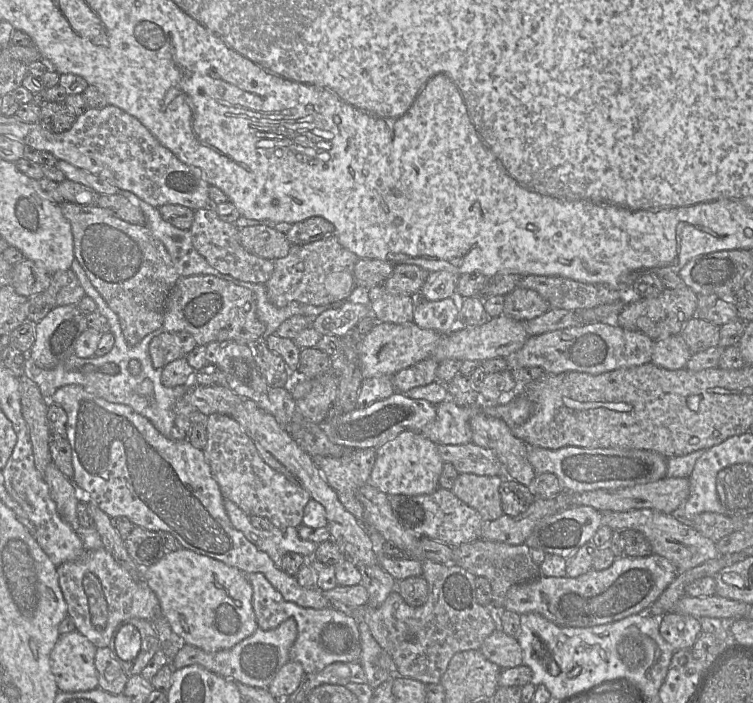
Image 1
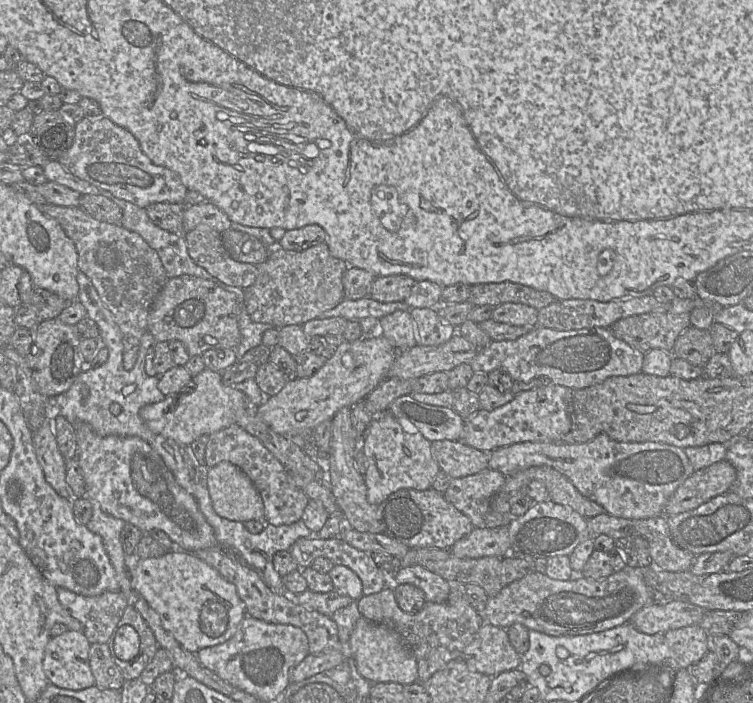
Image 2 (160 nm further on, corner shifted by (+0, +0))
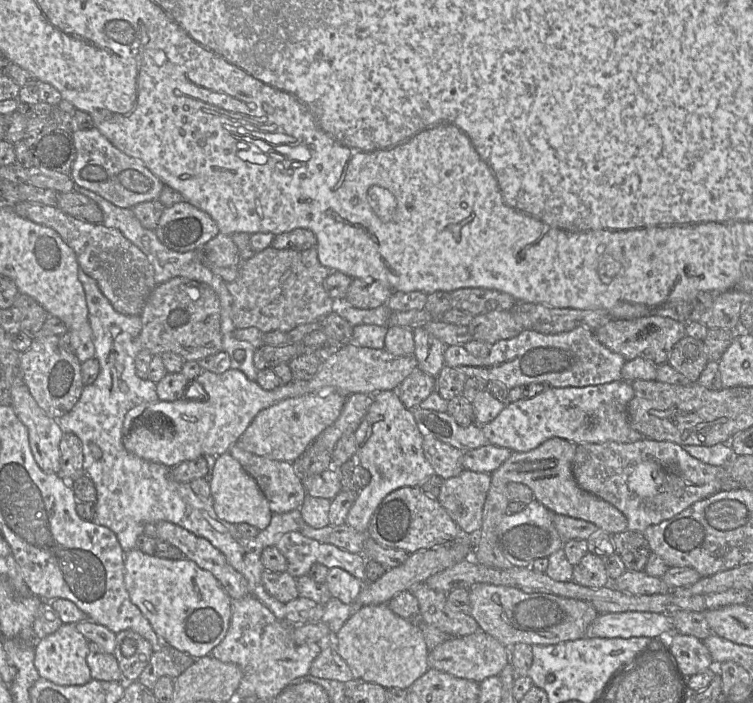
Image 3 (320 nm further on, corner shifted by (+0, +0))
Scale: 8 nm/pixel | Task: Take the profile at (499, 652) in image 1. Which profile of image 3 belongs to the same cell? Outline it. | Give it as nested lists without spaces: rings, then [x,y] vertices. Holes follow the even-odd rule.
[[[479,627],[473,634],[450,638],[441,643],[428,653],[427,661],[429,668],[480,683],[488,677],[500,674],[510,662],[510,651]]]

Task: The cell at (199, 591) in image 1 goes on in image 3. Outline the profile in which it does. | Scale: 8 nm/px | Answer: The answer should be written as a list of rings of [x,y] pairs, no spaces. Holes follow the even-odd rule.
[[[134,548],[125,554],[124,583],[130,600],[164,644],[198,659],[210,655],[212,649],[224,639],[230,624],[232,599],[209,571],[193,561],[187,558],[163,559]]]

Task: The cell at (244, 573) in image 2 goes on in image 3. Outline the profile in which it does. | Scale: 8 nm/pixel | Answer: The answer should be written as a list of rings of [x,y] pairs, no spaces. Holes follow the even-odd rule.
[[[167,521],[155,524],[158,540],[176,546],[185,558],[209,571],[222,585],[232,600],[250,595],[244,576],[235,570],[224,554],[205,538]]]

